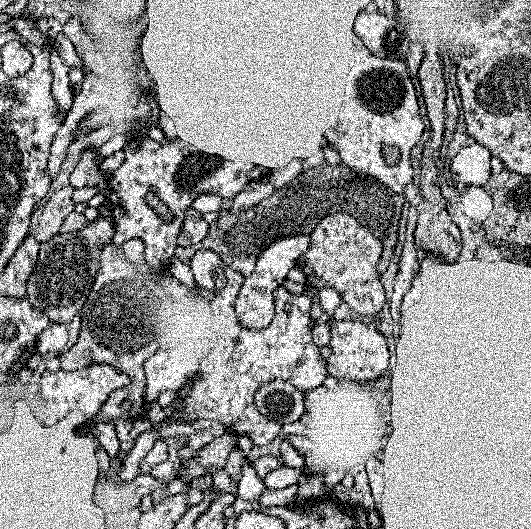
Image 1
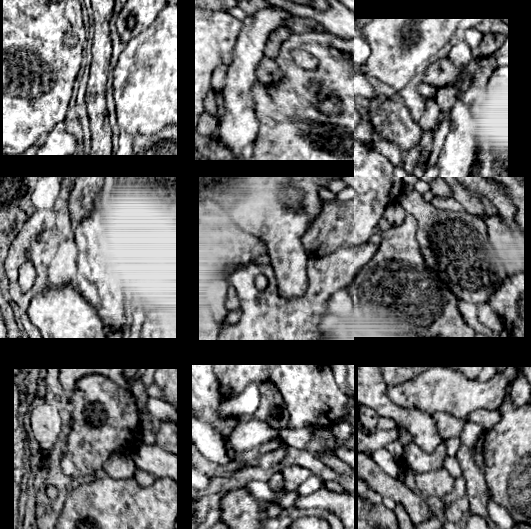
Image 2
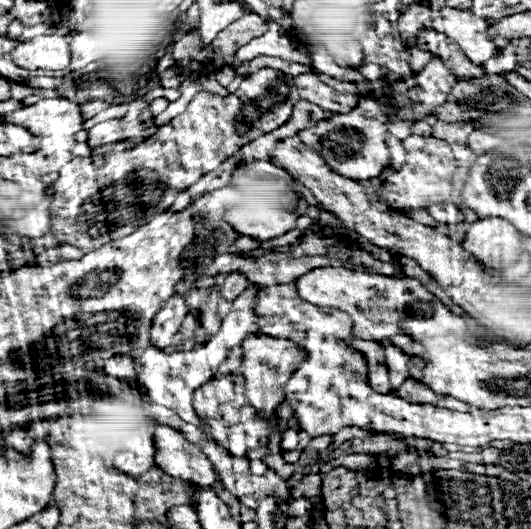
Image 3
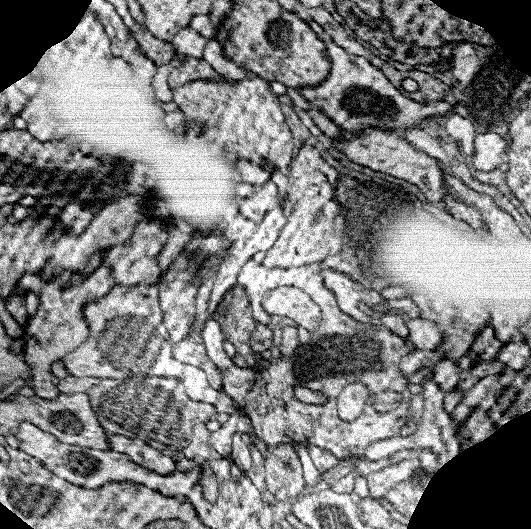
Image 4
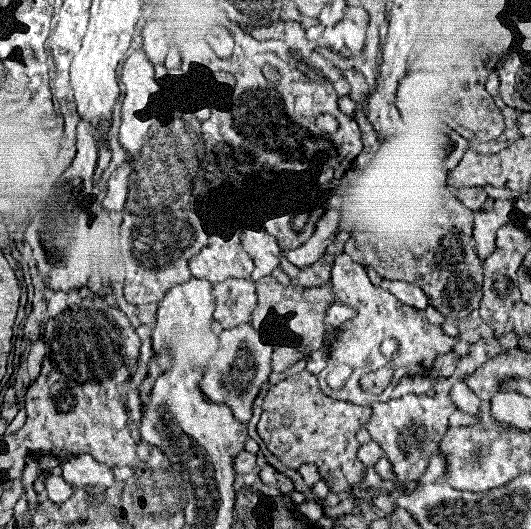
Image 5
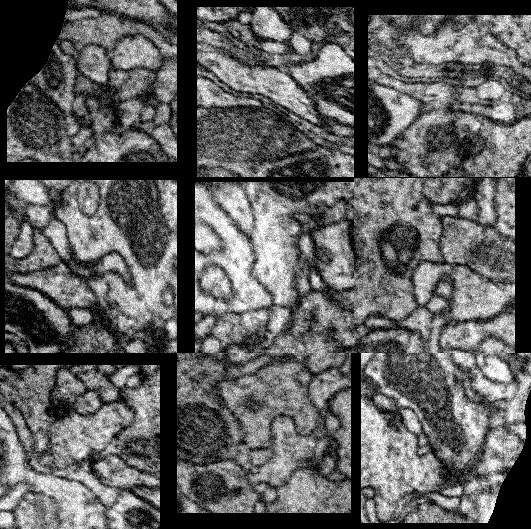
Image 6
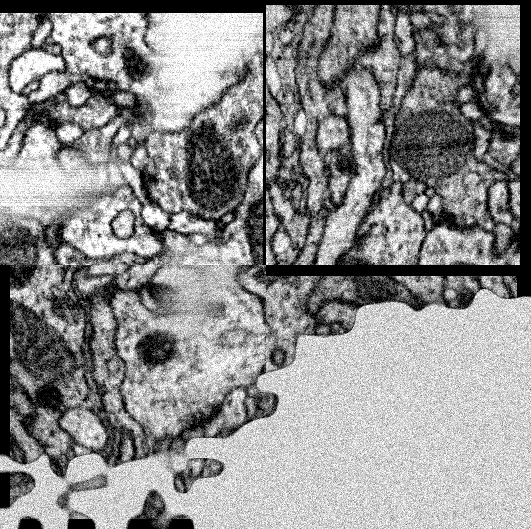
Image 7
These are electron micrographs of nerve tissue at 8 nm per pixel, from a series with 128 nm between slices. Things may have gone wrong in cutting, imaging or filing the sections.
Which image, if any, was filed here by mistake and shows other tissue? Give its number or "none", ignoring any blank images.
3

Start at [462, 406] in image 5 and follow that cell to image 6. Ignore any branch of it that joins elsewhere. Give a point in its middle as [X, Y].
[329, 464]

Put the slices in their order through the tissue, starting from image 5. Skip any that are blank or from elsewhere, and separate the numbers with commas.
5, 6, 4, 2, 1, 7

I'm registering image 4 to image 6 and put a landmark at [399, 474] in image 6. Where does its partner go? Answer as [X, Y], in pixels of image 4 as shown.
[4, 244]

